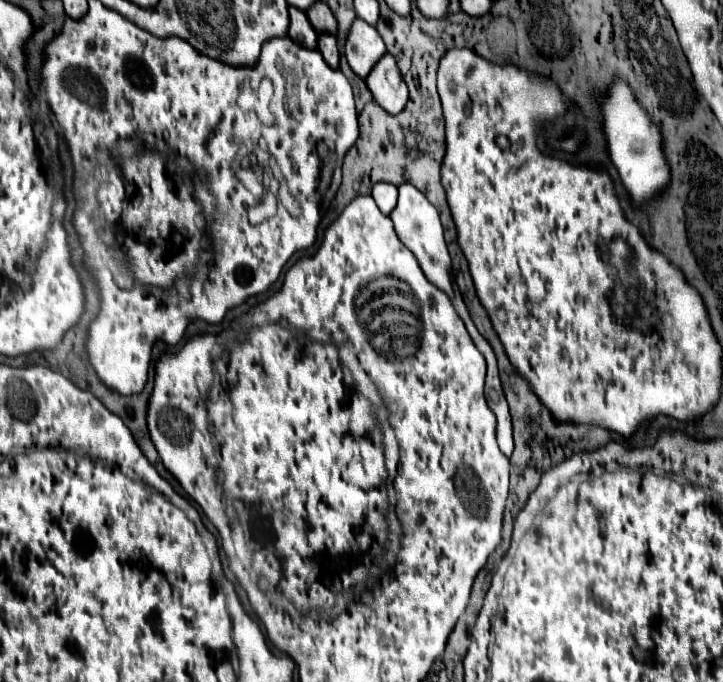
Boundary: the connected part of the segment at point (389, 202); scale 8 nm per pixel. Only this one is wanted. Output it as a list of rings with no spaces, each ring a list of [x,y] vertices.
[[[376,183],[372,189],[372,197],[378,205],[378,209],[384,215],[390,215],[392,209],[396,207],[396,197],[398,197],[398,189],[392,183]]]

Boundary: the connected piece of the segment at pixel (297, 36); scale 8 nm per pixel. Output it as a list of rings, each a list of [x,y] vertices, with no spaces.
[[[288,7],[290,13],[290,27],[288,27],[288,37],[294,43],[300,43],[302,47],[308,49],[316,49],[316,31],[312,31],[312,27],[308,27],[308,17],[304,15],[304,11],[296,9],[296,7]]]

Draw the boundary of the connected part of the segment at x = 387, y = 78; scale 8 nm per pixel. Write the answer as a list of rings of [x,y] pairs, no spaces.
[[[388,53],[374,65],[366,77],[366,85],[372,91],[374,101],[390,115],[398,115],[406,107],[408,87],[402,81],[396,61]]]

